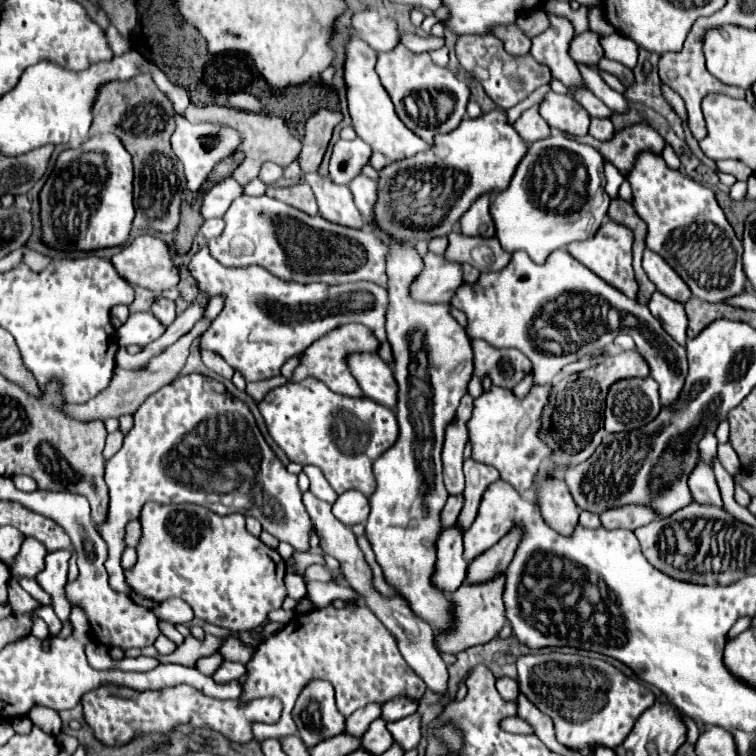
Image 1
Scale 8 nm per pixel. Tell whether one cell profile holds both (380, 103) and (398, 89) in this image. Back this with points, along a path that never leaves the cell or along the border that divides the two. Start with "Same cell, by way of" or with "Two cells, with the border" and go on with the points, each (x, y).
Two cells, with the border (377, 53), (375, 69), (380, 77), (382, 86), (384, 86), (394, 103), (398, 118), (416, 136), (419, 136), (430, 145)

